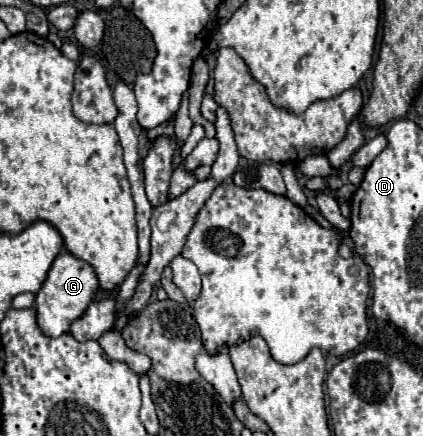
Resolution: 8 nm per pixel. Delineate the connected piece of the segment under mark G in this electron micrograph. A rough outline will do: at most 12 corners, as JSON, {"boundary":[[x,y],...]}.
{"boundary":[[62,252],[36,294],[40,330],[70,332],[94,302],[98,276]]}

